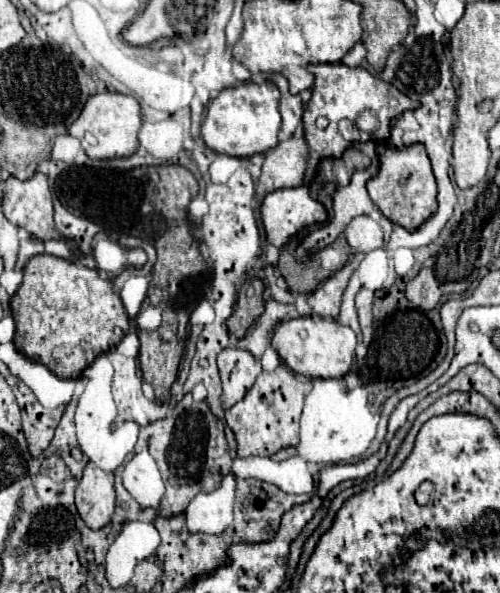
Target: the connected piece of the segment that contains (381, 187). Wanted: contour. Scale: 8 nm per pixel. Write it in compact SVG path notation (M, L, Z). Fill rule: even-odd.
M413 144L401 150L379 146L377 154L381 160L381 168L379 174L367 182L367 192L377 208L383 212L383 216L413 232L437 210L437 184L425 146Z

